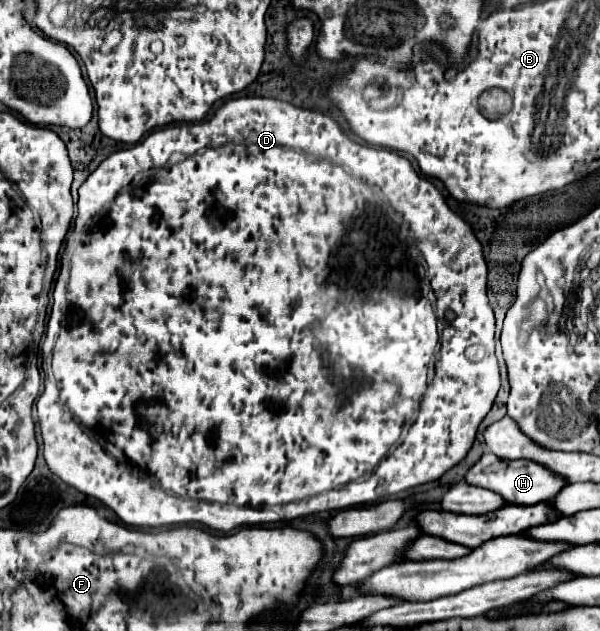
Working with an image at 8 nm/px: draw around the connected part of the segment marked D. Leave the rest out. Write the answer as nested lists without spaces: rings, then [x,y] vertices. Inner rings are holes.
[[[244,96],[226,100],[214,112],[214,116],[208,118],[208,120],[184,122],[184,124],[176,124],[176,126],[170,126],[170,128],[154,130],[140,144],[136,144],[132,148],[126,148],[126,150],[120,150],[120,152],[114,152],[112,156],[108,156],[86,178],[86,182],[78,188],[78,216],[76,216],[74,230],[66,238],[66,243],[67,246],[62,255],[59,274],[54,285],[54,288],[56,288],[58,278],[62,278],[62,282],[66,284],[66,306],[62,310],[58,310],[58,308],[54,310],[53,303],[44,341],[40,349],[46,384],[44,384],[44,392],[38,396],[36,406],[38,406],[38,425],[40,430],[42,430],[42,438],[44,438],[44,460],[48,464],[48,468],[58,478],[62,478],[66,484],[74,486],[76,490],[80,490],[80,492],[84,492],[88,496],[94,496],[100,502],[104,502],[128,526],[156,528],[156,526],[176,526],[176,524],[200,522],[200,524],[206,524],[208,528],[214,528],[218,532],[232,532],[232,530],[236,530],[240,526],[272,524],[272,522],[292,520],[292,518],[308,516],[308,514],[316,514],[316,512],[344,510],[344,508],[352,508],[352,506],[358,506],[358,504],[364,504],[364,502],[366,504],[378,502],[378,500],[382,500],[386,496],[396,496],[402,490],[410,490],[414,486],[438,480],[444,472],[448,472],[452,466],[456,466],[468,454],[468,450],[472,448],[472,442],[476,438],[476,430],[478,430],[480,422],[484,420],[484,416],[490,412],[492,402],[496,398],[496,392],[500,390],[501,377],[500,372],[498,372],[498,360],[496,360],[495,354],[495,316],[492,308],[490,308],[490,304],[488,304],[488,296],[486,296],[486,262],[484,262],[484,256],[482,256],[482,246],[480,246],[478,238],[474,236],[472,228],[446,204],[444,196],[436,190],[436,186],[432,182],[428,182],[426,178],[416,174],[412,164],[402,154],[392,152],[392,150],[384,150],[384,148],[372,148],[372,146],[366,146],[366,144],[356,144],[326,114],[320,114],[320,112],[314,112],[314,110],[306,110],[306,108],[298,108],[298,106],[288,104],[284,100],[278,100],[278,98]],[[324,208],[326,208],[326,222],[328,222],[328,226],[336,226],[336,230],[326,230],[326,222],[320,222],[320,218],[324,218]],[[344,226],[374,226],[380,234],[384,234],[384,232],[388,234],[388,230],[390,230],[390,238],[386,238],[386,242],[384,242],[384,236],[380,236],[380,238],[344,238],[344,234],[340,234],[340,230],[344,232]],[[316,234],[328,234],[328,242],[320,242],[320,238],[316,238]],[[426,262],[428,262],[427,279],[430,280],[434,296],[436,296],[436,310],[432,308],[432,298],[426,296],[430,292],[426,292],[424,274],[420,272],[422,268],[418,268],[420,264],[426,265],[427,268]],[[432,338],[436,338],[440,346],[438,346],[438,354],[436,354],[436,364],[434,364],[434,380],[428,386],[426,384],[426,374],[428,374],[428,364],[432,360]],[[414,416],[416,416],[416,420],[410,426],[408,436],[402,440],[402,444],[398,444],[390,452],[390,448],[398,442],[404,424],[410,422]]]

